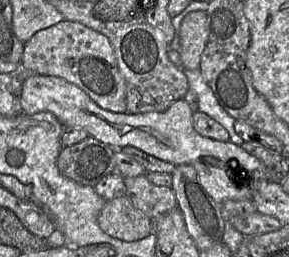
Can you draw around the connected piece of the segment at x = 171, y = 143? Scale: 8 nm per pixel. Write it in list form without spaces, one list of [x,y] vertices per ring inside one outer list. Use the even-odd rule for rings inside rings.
[[[34,73],[22,82],[20,101],[23,113],[50,112],[64,127],[81,128],[114,149],[132,146],[175,166],[193,166],[207,193],[222,204],[227,200],[253,199],[250,183],[267,180],[263,162],[241,146],[230,141],[213,140],[196,132],[192,123],[194,112],[184,99],[175,101],[163,112],[115,113],[99,107],[82,89],[62,78]]]

